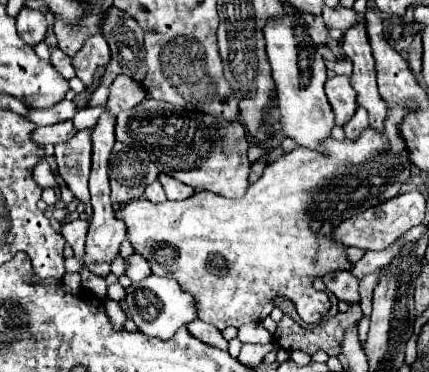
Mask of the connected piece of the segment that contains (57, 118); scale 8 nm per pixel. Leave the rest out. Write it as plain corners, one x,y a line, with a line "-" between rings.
62,100
56,106
52,106
50,110
30,110
26,114
26,118
30,118
36,126
42,124
58,124
58,122
66,122
76,114
76,104
72,100

